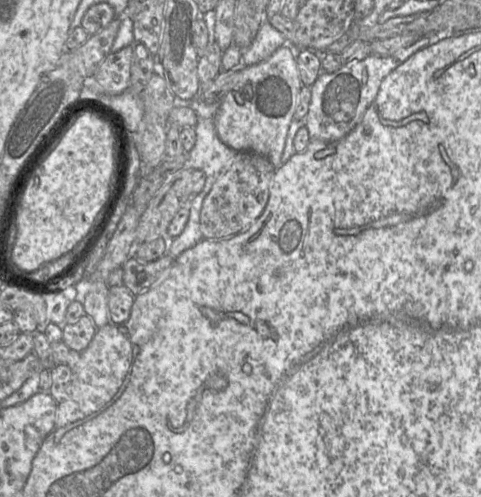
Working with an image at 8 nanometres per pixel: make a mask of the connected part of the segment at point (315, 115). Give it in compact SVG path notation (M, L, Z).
M420 36L413 44L401 48L389 56L369 54L360 61L342 65L333 73L321 72L310 86L309 108L304 119L310 140L333 142L345 137L361 121L374 100L384 77L419 49L431 44L435 36Z

